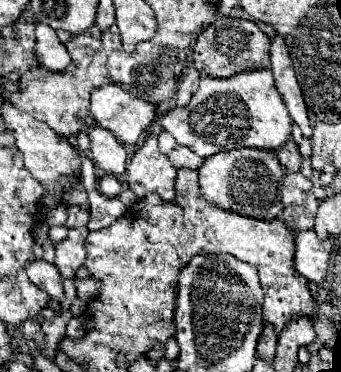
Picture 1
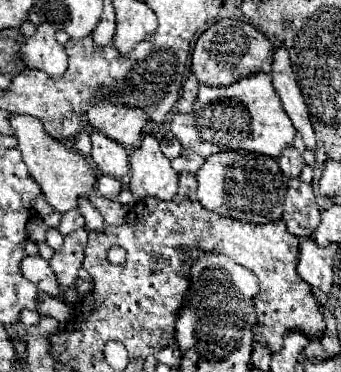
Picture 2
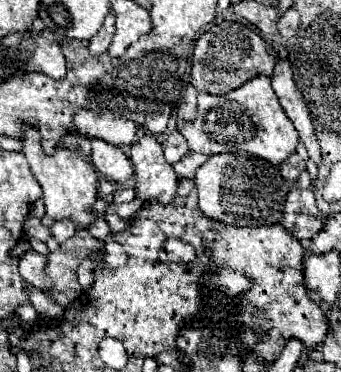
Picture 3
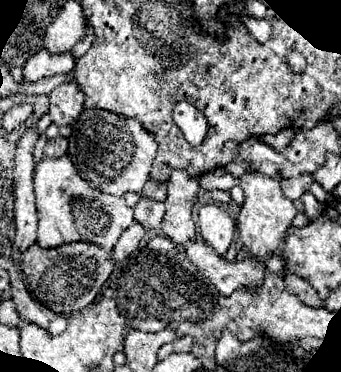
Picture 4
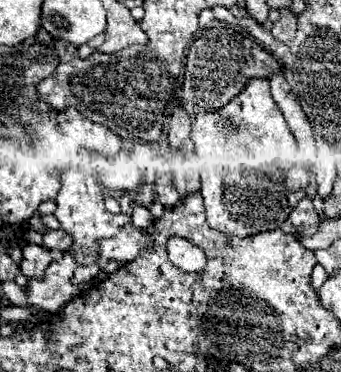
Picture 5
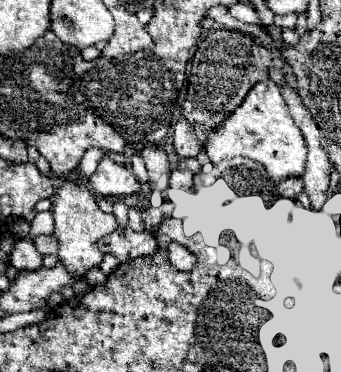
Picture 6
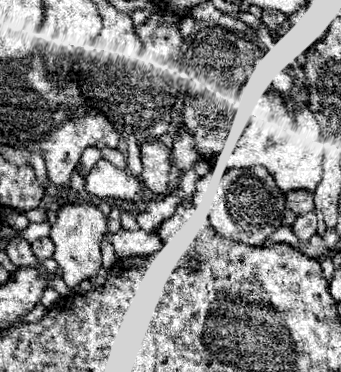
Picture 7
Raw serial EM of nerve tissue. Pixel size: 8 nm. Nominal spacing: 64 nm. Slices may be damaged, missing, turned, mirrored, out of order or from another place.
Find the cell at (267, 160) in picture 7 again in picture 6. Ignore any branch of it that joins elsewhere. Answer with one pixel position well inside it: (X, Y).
(261, 129)

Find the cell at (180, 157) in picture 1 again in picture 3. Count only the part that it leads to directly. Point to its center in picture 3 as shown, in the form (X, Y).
(186, 168)

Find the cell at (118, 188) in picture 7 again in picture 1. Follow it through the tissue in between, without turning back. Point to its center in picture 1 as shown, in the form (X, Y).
(106, 150)

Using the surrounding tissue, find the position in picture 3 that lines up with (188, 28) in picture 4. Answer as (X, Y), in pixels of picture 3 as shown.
(220, 337)

